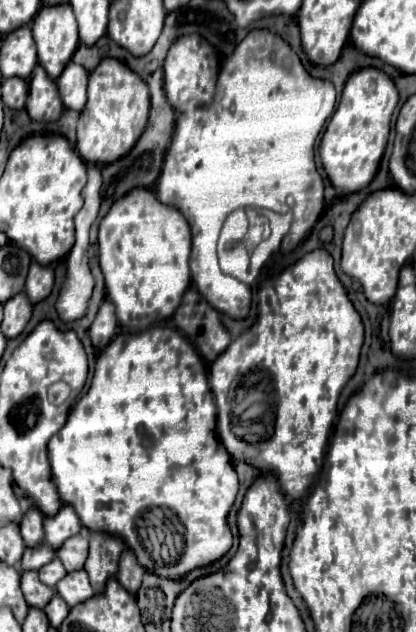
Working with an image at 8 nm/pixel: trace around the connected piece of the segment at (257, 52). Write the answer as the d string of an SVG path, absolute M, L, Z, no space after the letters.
M256 28L250 30L242 42L238 42L232 56L224 58L214 100L206 106L178 114L176 128L172 132L172 144L166 152L164 168L160 172L160 180L154 184L154 190L160 202L178 208L188 220L192 232L192 282L218 312L224 312L232 318L246 318L252 302L250 286L226 276L218 266L216 242L230 212L238 208L292 212L292 228L282 242L286 244L286 252L296 248L318 220L324 208L324 180L314 162L314 142L326 118L334 112L334 104L336 92L330 80L310 76L298 54L280 34L274 34L266 28Z

